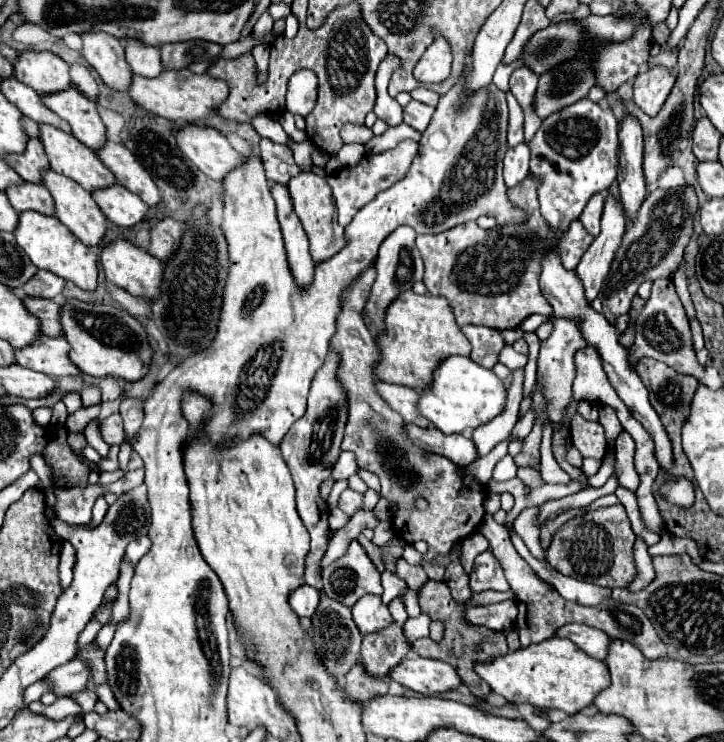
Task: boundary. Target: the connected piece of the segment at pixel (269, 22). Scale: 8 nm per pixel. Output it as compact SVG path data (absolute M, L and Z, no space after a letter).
M263 11L261 17L257 19L255 27L253 27L253 35L255 37L267 37L269 31L273 29L273 23L275 23L275 19L269 15L269 11Z

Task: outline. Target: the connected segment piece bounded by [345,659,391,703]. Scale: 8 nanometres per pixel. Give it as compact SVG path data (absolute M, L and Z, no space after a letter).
M361 659L355 667L351 667L351 673L345 679L347 679L347 683L345 683L347 695L359 699L361 703L367 703L367 699L371 699L371 695L385 695L387 689L389 689L389 683L391 683L389 673L387 673L385 679L369 675L365 671Z

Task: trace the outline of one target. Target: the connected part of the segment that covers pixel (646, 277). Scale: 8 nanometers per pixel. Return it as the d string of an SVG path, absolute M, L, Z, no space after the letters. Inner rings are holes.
M677 187L671 191L653 191L643 201L635 223L631 223L623 235L623 243L611 263L611 271L601 287L599 299L605 307L605 317L609 323L615 317L625 315L631 307L631 299L643 281L655 281L663 277L673 277L683 261L683 251L693 235L693 217L699 209L697 195L693 187ZM687 205L687 213L685 213Z

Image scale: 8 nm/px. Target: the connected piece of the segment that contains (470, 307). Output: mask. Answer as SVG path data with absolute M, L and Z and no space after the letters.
M527 177L507 191L509 199L527 211L529 221L503 229L483 231L475 221L457 225L437 235L417 235L417 249L425 263L423 283L431 295L443 295L455 311L459 327L487 325L491 329L515 329L533 313L551 315L551 305L539 291L539 261L547 249L557 249L565 269L575 269L593 237L573 221L565 235L557 235L539 215L537 181Z

